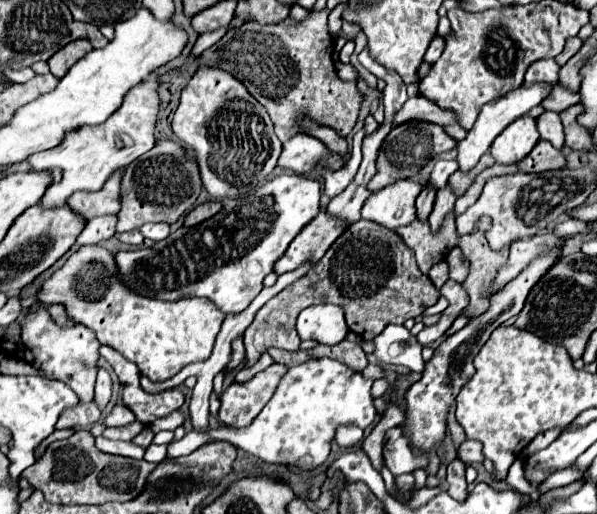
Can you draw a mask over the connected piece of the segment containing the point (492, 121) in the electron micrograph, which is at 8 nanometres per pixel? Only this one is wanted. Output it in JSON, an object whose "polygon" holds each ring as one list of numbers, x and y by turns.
{"polygon":[[522,83,518,89,508,91,504,97,498,97,496,101,488,101,488,103,482,107,482,111,480,111,480,115,478,115,474,127,472,127,472,129,468,131,468,135,458,143,458,163,460,163,460,171,470,171,470,169,480,161,480,157,490,149,492,141,494,141,514,119,522,117,522,115,528,113,532,107,540,105,540,103,550,95,552,87,554,87,552,83,532,83,532,85]]}

